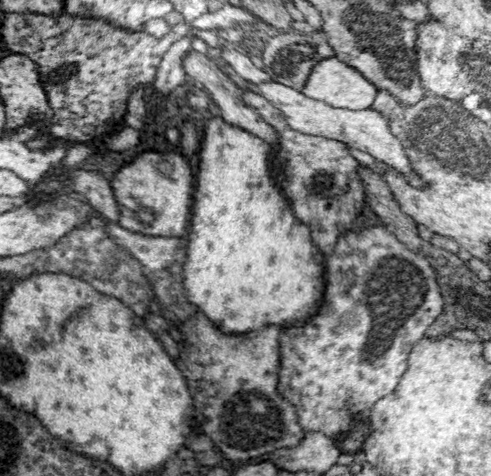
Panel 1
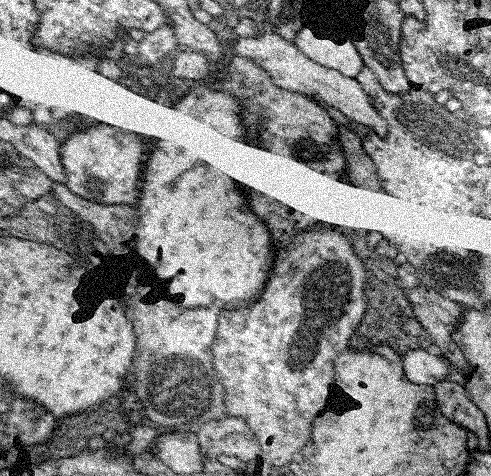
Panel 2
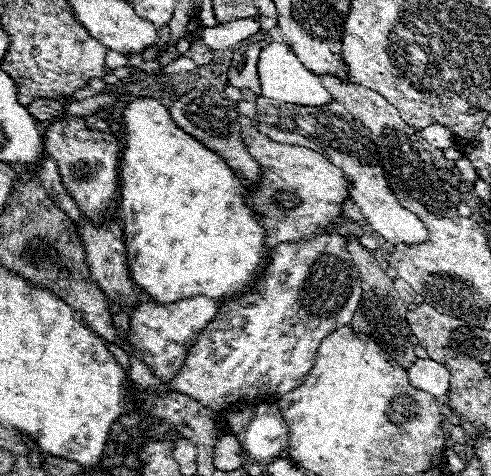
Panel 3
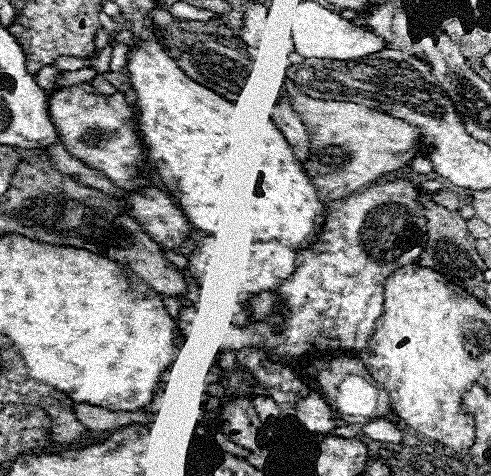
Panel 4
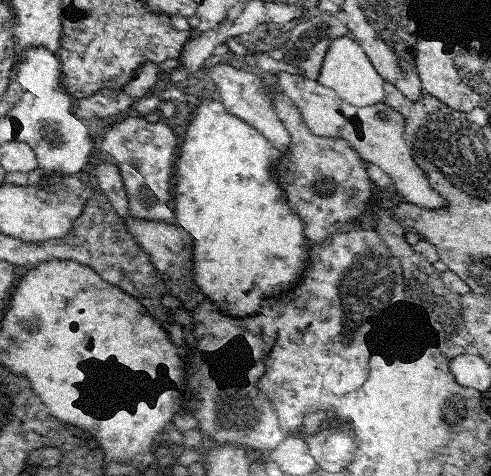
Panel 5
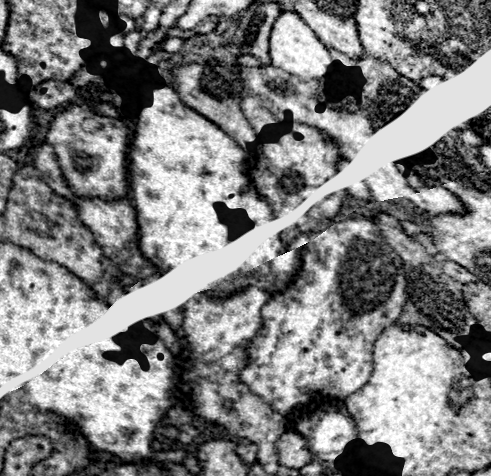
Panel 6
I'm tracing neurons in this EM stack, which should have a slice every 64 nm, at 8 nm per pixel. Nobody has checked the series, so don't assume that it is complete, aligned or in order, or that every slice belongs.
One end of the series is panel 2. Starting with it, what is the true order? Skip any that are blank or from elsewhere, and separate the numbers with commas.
2, 1, 5, 6, 3, 4

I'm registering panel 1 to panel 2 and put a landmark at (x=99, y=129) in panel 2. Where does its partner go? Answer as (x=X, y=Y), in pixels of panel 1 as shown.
(x=149, y=162)

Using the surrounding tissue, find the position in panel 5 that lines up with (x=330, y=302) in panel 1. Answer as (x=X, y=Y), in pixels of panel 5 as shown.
(x=309, y=283)

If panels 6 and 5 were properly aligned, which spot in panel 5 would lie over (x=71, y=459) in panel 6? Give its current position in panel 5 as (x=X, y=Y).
(x=84, y=473)

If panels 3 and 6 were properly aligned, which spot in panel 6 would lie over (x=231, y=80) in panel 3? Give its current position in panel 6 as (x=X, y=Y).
(x=241, y=51)

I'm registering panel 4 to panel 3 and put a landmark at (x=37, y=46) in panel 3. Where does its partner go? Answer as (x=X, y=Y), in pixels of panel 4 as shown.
(x=42, y=5)

